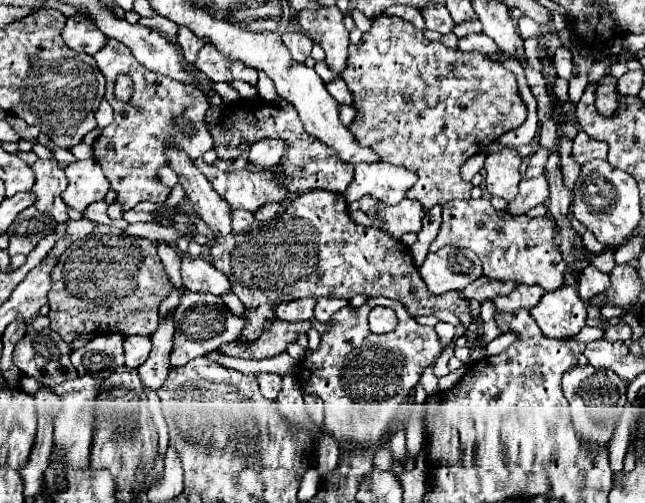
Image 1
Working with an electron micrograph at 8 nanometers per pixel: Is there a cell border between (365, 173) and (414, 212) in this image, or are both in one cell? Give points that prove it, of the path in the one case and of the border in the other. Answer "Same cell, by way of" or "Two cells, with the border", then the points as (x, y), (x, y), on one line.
Two cells, with the border (359, 201), (363, 196), (369, 195), (385, 204), (395, 205), (408, 197)

